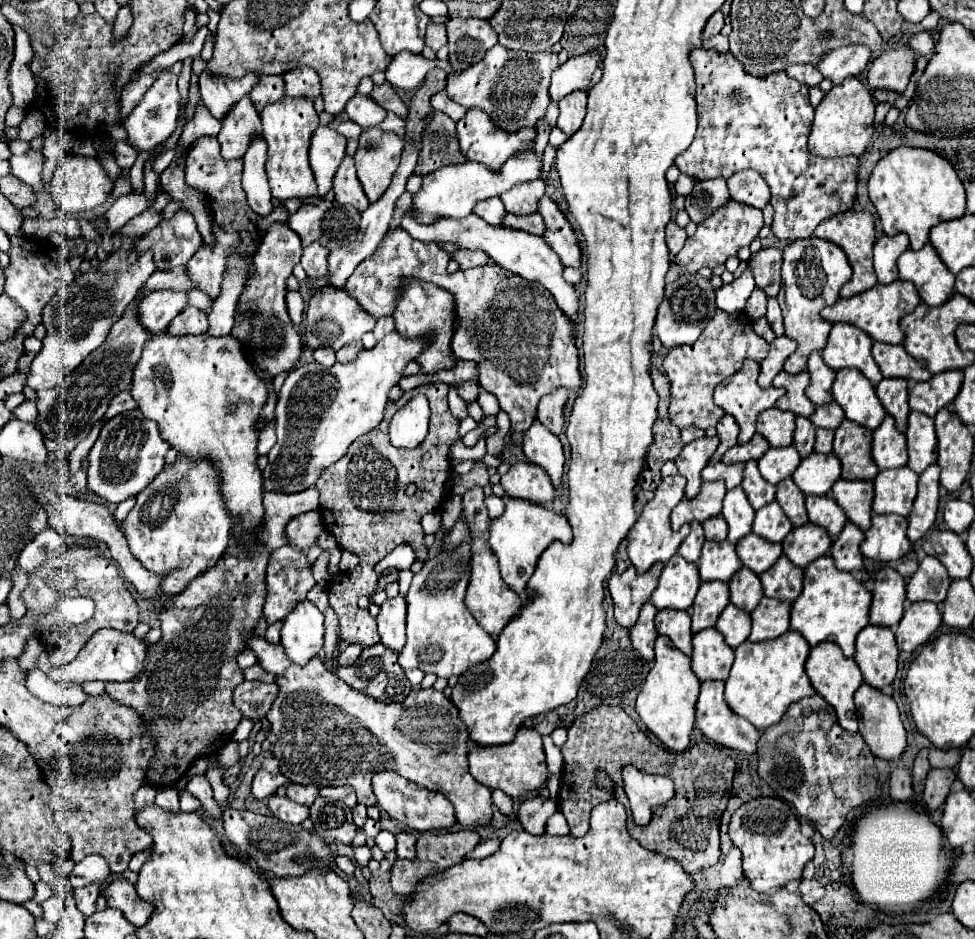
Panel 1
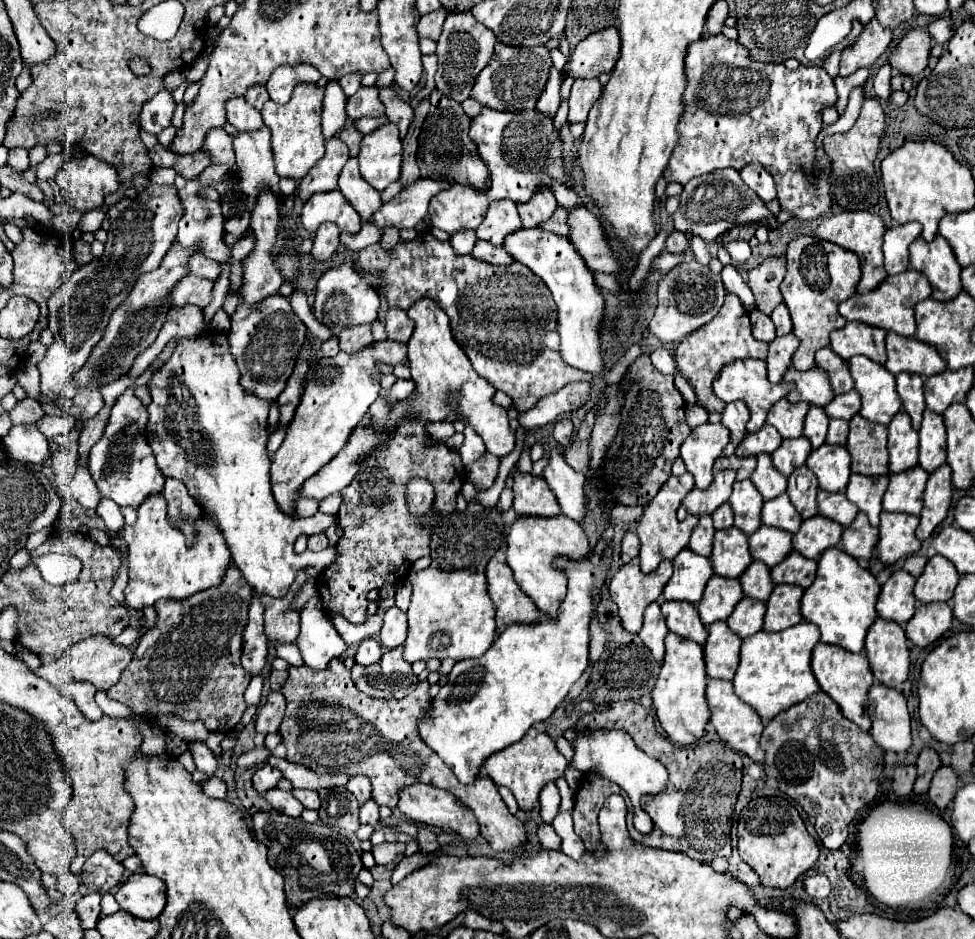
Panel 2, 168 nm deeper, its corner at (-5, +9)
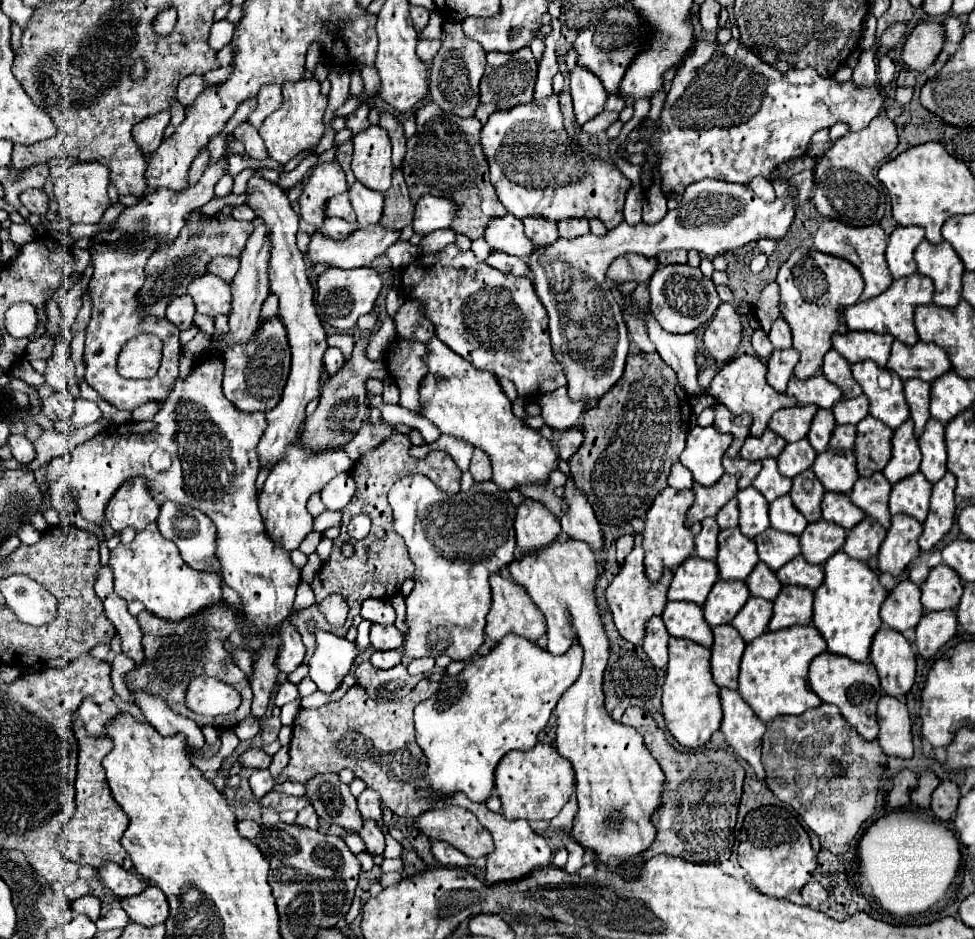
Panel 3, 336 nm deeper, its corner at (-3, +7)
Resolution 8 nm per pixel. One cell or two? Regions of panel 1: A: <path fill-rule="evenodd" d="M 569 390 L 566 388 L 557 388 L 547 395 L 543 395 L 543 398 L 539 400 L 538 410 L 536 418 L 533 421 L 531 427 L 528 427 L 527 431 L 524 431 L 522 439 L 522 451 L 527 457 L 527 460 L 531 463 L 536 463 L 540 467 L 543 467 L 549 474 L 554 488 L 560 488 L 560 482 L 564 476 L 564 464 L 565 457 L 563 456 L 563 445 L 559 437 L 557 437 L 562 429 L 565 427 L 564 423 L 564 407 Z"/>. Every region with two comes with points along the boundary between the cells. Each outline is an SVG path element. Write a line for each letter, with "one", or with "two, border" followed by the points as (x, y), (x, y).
A: two, border (536, 418), (547, 427), (557, 435)

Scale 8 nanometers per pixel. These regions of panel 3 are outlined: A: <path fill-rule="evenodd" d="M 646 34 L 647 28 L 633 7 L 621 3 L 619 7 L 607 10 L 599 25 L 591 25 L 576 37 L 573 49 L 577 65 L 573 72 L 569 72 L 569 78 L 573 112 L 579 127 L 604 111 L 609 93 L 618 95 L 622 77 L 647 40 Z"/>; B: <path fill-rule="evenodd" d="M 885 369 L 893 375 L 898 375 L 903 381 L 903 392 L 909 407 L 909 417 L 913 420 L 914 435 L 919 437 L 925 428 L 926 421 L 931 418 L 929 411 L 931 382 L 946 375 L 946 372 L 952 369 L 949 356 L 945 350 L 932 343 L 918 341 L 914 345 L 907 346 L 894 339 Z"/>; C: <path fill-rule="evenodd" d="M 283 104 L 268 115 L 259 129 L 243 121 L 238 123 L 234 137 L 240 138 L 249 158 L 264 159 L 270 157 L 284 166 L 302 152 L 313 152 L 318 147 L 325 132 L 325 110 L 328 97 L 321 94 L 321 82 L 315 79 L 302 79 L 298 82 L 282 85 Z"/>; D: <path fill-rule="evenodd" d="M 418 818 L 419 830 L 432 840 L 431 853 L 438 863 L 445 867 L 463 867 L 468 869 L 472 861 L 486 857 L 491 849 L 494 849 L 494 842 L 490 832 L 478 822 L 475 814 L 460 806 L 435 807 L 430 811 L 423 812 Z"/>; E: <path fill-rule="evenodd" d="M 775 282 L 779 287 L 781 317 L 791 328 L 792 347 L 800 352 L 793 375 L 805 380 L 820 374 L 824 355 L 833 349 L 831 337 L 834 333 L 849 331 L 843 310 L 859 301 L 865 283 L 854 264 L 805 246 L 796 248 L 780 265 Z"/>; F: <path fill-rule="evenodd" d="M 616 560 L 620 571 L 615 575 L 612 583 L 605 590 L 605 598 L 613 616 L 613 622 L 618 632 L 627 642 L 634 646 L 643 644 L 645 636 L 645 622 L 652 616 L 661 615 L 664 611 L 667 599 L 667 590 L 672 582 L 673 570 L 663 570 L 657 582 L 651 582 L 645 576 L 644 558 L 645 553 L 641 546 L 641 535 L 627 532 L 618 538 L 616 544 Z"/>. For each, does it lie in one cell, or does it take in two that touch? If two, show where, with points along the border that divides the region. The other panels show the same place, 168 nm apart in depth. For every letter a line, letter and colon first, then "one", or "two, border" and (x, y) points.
A: two, border (577, 65), (588, 68), (609, 92)
B: two, border (902, 380), (918, 378), (930, 383)
C: two, border (259, 129), (258, 133), (269, 156)
D: two, border (432, 841), (446, 841), (472, 860)
E: one
F: two, border (635, 534), (633, 548), (625, 556), (621, 565)

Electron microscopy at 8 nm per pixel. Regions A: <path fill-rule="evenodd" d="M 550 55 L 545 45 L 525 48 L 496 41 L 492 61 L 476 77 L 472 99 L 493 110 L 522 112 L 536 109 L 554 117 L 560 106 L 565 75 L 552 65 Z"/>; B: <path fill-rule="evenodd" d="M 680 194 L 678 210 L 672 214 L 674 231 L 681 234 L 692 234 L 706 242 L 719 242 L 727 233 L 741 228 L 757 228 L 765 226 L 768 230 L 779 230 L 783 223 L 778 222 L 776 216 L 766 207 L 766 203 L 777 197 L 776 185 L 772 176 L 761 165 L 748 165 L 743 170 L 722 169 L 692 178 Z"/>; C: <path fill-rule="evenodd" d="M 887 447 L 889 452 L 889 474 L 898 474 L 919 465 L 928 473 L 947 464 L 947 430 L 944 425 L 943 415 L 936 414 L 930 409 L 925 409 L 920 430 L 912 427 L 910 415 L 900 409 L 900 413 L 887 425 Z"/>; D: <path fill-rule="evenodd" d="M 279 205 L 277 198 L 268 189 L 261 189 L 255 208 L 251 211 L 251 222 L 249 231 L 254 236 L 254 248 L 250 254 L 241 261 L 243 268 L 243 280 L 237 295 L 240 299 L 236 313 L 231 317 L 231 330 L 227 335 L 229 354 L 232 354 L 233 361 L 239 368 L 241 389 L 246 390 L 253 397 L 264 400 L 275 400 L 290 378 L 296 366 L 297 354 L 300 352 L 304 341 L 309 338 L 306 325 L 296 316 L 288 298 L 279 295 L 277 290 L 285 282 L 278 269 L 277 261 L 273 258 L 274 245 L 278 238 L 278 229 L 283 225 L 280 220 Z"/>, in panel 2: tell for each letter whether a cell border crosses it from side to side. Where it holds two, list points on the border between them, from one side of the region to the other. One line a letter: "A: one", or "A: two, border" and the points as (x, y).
A: two, border (552, 65), (548, 70), (543, 89), (535, 101), (535, 108)
B: two, border (739, 171), (741, 179), (765, 203)
C: two, border (919, 431), (918, 448), (919, 464)
D: two, border (277, 293), (268, 295), (250, 307), (240, 301)

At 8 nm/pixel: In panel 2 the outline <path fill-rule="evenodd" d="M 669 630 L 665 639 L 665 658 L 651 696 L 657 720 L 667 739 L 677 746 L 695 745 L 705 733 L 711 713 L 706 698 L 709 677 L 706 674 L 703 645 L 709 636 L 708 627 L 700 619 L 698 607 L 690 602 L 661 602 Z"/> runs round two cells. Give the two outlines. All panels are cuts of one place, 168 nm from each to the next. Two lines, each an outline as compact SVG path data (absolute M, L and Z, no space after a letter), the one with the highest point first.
M661 602L661 612L669 631L675 632L679 636L694 640L694 642L704 645L709 636L708 627L700 619L698 607L690 602Z
M669 631L665 639L662 669L656 678L651 696L664 734L677 746L695 745L705 733L711 717L706 698L708 681L703 645Z

